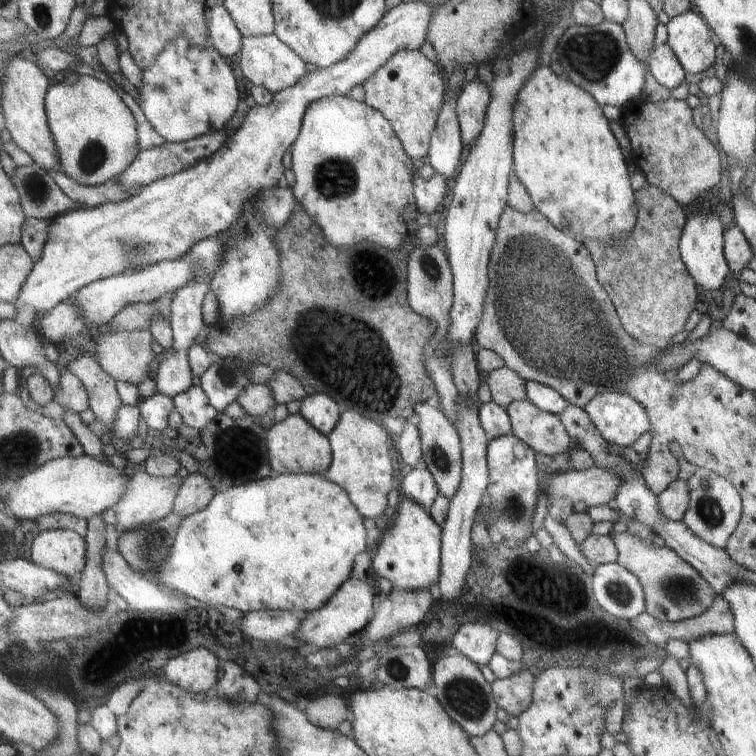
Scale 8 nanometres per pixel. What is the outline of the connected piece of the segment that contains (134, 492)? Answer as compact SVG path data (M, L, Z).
M139 471L134 474L131 486L124 495L123 501L115 510L118 518L116 524L118 534L121 536L126 531L168 518L175 512L176 501L184 483L185 478L180 478L178 475L173 477L155 477L148 471Z

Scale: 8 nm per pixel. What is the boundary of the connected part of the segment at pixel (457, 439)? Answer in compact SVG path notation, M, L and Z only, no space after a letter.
M419 402L415 406L415 411L421 418L419 427L423 438L424 465L434 473L441 494L453 499L459 493L464 476L465 464L461 432L441 407Z

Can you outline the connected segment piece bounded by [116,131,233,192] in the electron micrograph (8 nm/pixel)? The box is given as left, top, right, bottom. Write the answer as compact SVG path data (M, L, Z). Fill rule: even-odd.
M224 131L214 133L213 135L204 135L196 140L185 143L168 143L164 146L159 146L147 151L142 151L138 157L136 157L135 164L131 166L120 178L116 179L120 182L124 188L130 192L138 186L147 187L156 181L162 180L164 177L178 174L184 169L189 169L200 164L203 160L212 158L215 152L218 152L223 148L225 142L232 134L226 134Z

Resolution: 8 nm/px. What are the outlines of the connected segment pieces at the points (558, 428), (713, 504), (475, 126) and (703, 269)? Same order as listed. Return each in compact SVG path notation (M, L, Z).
M527 398L522 401L514 401L505 409L511 422L511 433L531 446L536 453L557 457L568 453L569 449L573 447L571 438L559 415L543 411Z
M698 467L687 483L689 505L682 521L698 538L719 549L724 549L743 513L743 504L738 491L727 478L704 467Z
M476 78L458 98L457 113L466 150L474 149L476 141L483 136L492 97L490 88Z
M715 212L707 214L689 213L684 225L681 240L679 242L679 251L692 278L706 290L716 290L721 288L726 280L726 276L731 272L723 253L723 234L722 223Z

